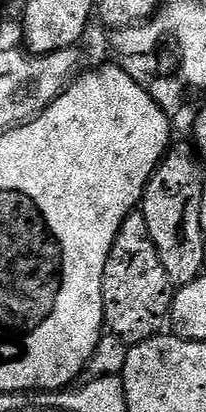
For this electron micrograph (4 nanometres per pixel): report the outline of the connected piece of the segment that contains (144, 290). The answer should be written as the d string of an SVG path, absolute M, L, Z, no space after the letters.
M141 213L128 215L121 225L105 261L101 289L106 330L124 343L144 343L168 326L177 288L169 273L165 273L161 257L157 257L157 245L153 245L149 237L149 225L145 225L145 217Z

